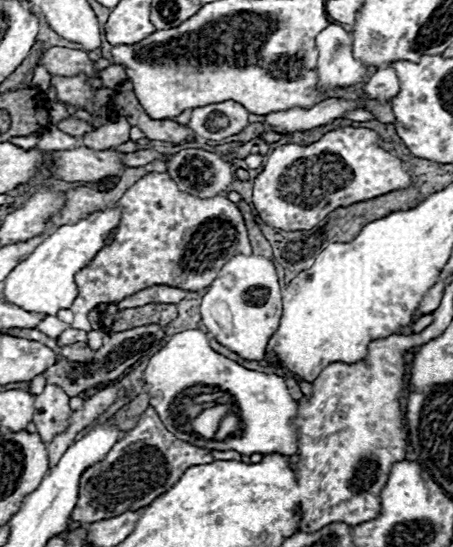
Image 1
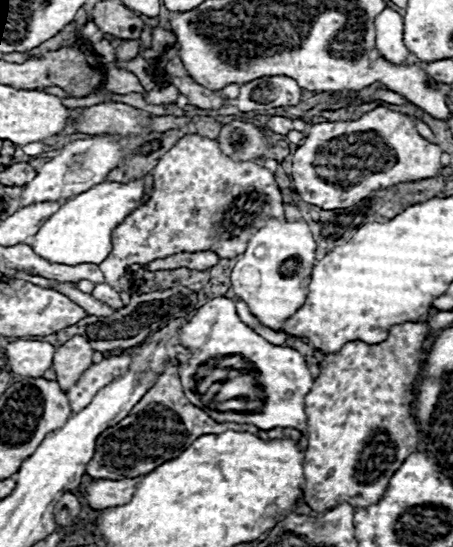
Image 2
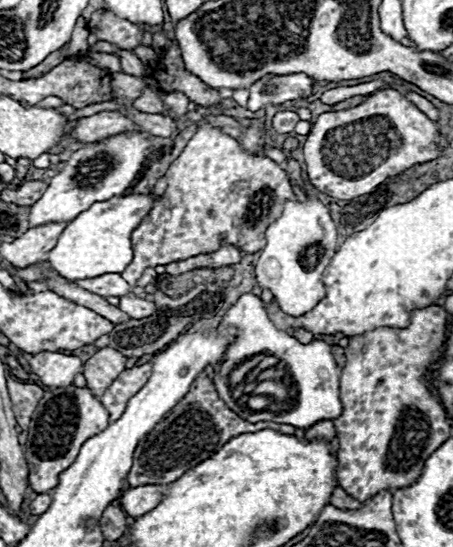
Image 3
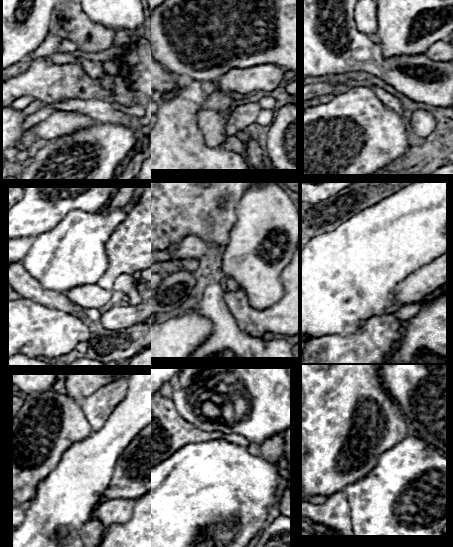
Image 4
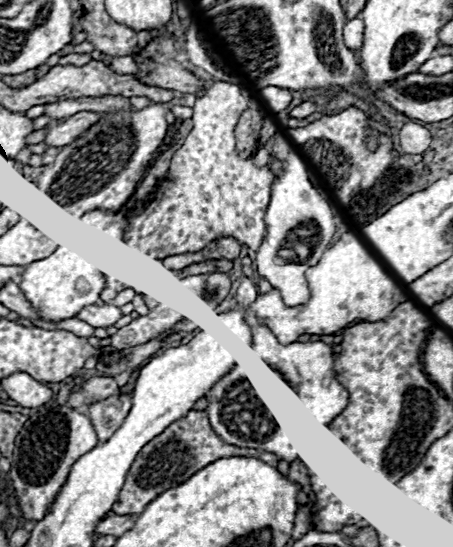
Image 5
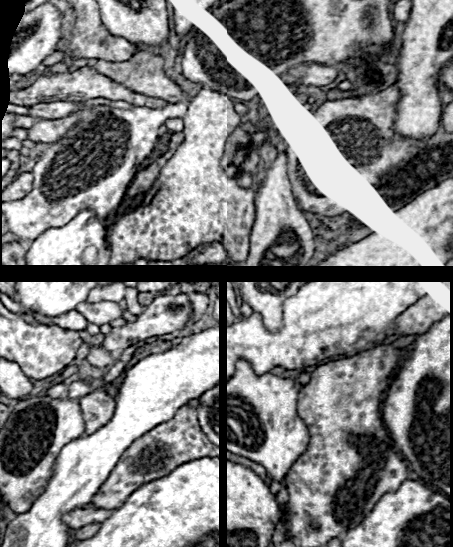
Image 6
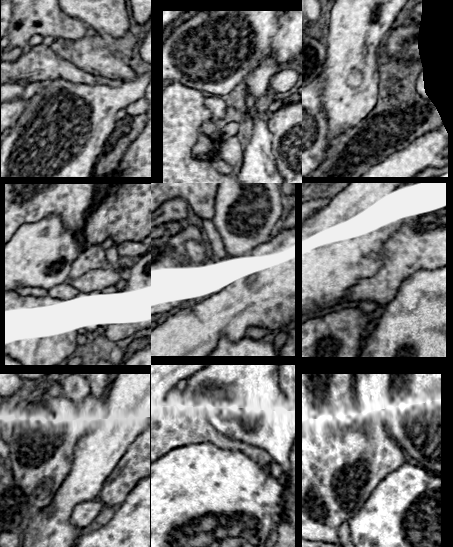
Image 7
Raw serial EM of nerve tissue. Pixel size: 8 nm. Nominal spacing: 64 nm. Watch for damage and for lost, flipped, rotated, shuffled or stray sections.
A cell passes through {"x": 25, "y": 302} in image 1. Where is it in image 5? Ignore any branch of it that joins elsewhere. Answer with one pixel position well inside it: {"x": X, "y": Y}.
{"x": 59, "y": 286}

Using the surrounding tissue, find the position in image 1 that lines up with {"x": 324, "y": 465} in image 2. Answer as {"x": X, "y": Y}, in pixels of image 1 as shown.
{"x": 311, "y": 486}

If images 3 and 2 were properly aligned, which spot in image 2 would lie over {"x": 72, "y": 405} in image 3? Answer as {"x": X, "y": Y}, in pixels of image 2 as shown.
{"x": 39, "y": 393}

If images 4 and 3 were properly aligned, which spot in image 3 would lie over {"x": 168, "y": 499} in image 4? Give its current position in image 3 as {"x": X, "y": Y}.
{"x": 216, "y": 492}

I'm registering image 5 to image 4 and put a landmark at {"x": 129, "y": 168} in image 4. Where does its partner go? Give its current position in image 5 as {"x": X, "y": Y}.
{"x": 160, "y": 161}

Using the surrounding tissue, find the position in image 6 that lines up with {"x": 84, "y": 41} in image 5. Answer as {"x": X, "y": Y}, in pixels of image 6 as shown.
{"x": 76, "y": 47}

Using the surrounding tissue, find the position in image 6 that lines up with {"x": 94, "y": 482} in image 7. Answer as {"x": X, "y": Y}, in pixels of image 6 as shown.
{"x": 85, "y": 487}

